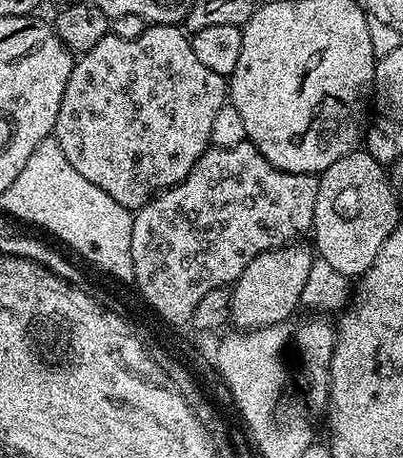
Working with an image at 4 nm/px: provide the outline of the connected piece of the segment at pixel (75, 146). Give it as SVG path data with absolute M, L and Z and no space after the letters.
M149 24L143 36L135 36L135 40L123 40L110 32L95 48L74 61L52 137L57 139L63 156L67 156L79 176L91 180L111 200L119 200L119 204L135 212L162 190L182 182L187 172L191 172L195 160L210 149L213 125L221 114L221 105L226 102L226 79L196 58L190 35L177 24Z

